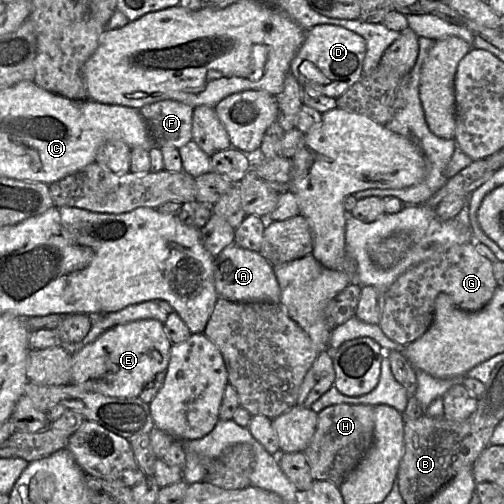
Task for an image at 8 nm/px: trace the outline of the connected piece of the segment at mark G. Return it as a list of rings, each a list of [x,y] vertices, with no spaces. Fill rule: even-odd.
[[[475,242],[454,245],[411,266],[394,281],[384,294],[384,308],[378,326],[387,338],[404,347],[423,336],[431,326],[439,293],[449,295],[457,308],[476,312],[490,302],[496,288],[493,263],[478,253]]]

